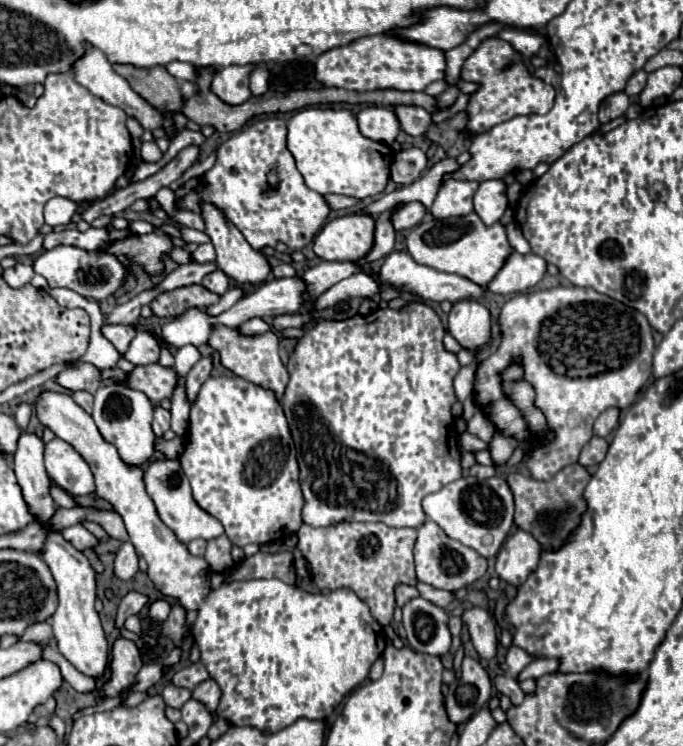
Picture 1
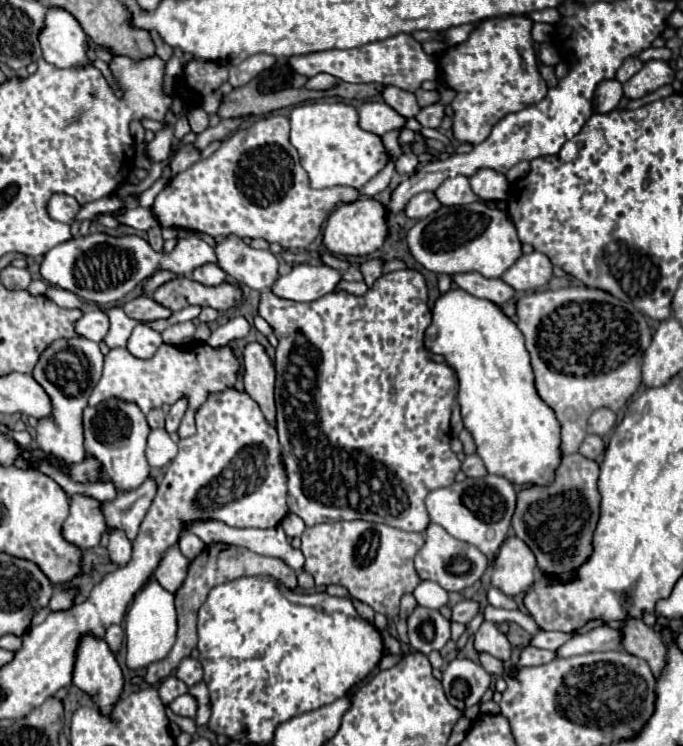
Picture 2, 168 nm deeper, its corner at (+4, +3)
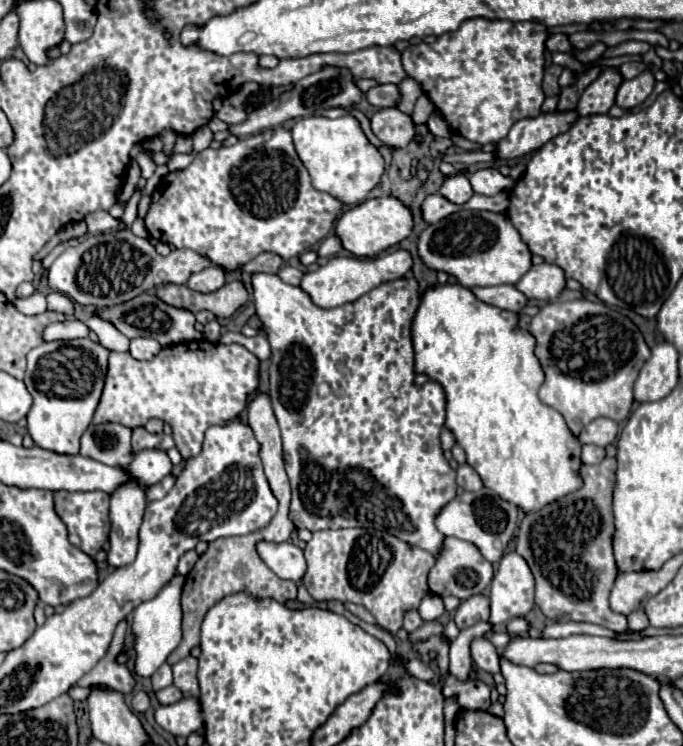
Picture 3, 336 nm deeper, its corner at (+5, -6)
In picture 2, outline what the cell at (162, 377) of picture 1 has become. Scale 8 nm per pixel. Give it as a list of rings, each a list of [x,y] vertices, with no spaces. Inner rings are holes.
[[[163,343],[157,353],[149,359],[133,357],[127,349],[109,349],[105,355],[105,369],[101,381],[95,385],[89,405],[99,405],[101,401],[109,401],[113,397],[121,401],[133,401],[139,405],[143,413],[149,413],[155,407],[161,405],[173,405],[181,397],[187,397],[187,413],[179,426],[179,437],[191,437],[195,433],[195,413],[197,409],[207,401],[209,395],[221,393],[235,385],[237,373],[239,373],[239,359],[235,357],[235,351],[229,345],[223,345],[221,349],[213,349],[207,343],[191,343],[191,345],[167,345]]]

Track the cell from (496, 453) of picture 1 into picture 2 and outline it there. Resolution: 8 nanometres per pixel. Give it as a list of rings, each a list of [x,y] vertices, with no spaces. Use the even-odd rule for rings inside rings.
[[[457,287],[439,295],[439,299],[433,303],[431,315],[431,325],[425,331],[425,347],[429,349],[429,353],[443,355],[447,365],[455,371],[459,381],[457,401],[461,407],[463,425],[471,433],[477,445],[477,455],[483,459],[487,471],[505,477],[509,483],[519,487],[549,485],[549,481],[555,481],[555,471],[557,465],[561,465],[563,457],[561,425],[553,409],[537,395],[523,333],[499,305],[473,297]]]

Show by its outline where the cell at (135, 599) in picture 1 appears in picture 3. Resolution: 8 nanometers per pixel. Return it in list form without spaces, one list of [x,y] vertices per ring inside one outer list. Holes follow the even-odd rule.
[[[120,622],[112,644],[106,652],[106,656],[88,672],[84,674],[84,678],[80,678],[78,686],[92,686],[92,684],[104,684],[112,690],[118,690],[122,694],[128,694],[134,688],[134,678],[128,672],[128,668],[124,664],[120,664],[116,658],[122,654],[122,646],[124,646],[124,634],[126,634],[126,622]]]

